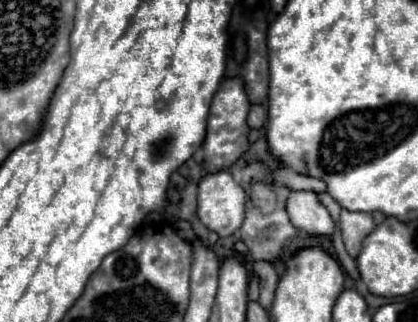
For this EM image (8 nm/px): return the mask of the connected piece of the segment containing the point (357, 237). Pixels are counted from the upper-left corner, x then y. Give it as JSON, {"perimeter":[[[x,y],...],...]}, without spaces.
{"perimeter":[[[342,208],[340,212],[340,230],[342,230],[342,240],[346,246],[346,252],[356,258],[360,252],[360,244],[364,240],[364,236],[368,236],[368,232],[372,232],[372,228],[376,228],[372,214],[366,212],[350,212],[346,208]]]}

